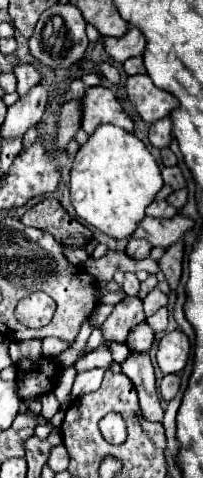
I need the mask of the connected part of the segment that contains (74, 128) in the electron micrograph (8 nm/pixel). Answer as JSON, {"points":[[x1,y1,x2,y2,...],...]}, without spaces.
{"points":[[82,98,70,100,62,106,62,114,60,114,60,124,58,124,58,132,56,132,56,144,62,150,80,130,82,124]]}

